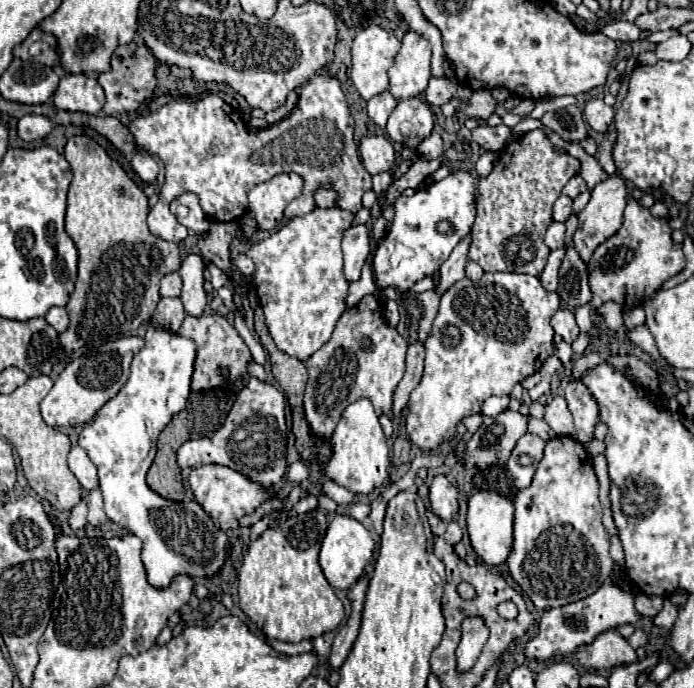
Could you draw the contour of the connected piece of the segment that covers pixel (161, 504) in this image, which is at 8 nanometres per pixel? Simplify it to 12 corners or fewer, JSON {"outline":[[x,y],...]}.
{"outline":[[149,320],[127,384],[79,434],[147,580],[213,576],[225,532],[145,484],[197,344]]}

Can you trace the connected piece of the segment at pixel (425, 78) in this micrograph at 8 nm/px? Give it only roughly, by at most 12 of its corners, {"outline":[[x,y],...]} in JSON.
{"outline":[[409,30],[389,70],[395,100],[421,94],[431,44]]}

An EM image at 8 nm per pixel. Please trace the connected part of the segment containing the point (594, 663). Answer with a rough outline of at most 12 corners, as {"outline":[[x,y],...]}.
{"outline":[[601,632],[579,652],[593,670],[637,660],[631,644],[617,632]]}

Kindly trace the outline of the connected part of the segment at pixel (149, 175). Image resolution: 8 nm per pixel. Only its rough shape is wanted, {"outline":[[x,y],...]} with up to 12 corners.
{"outline":[[137,152],[133,170],[143,182],[155,182],[159,164],[153,156]]}

